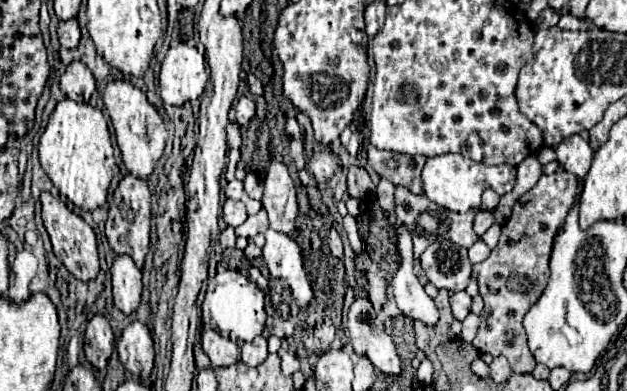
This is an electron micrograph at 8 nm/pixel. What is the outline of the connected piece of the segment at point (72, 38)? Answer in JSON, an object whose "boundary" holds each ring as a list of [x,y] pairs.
{"boundary":[[[71,19],[69,23],[59,23],[57,33],[59,33],[59,43],[61,43],[63,47],[75,49],[75,47],[79,45],[81,33],[79,33],[79,23],[77,23],[77,19]]]}

